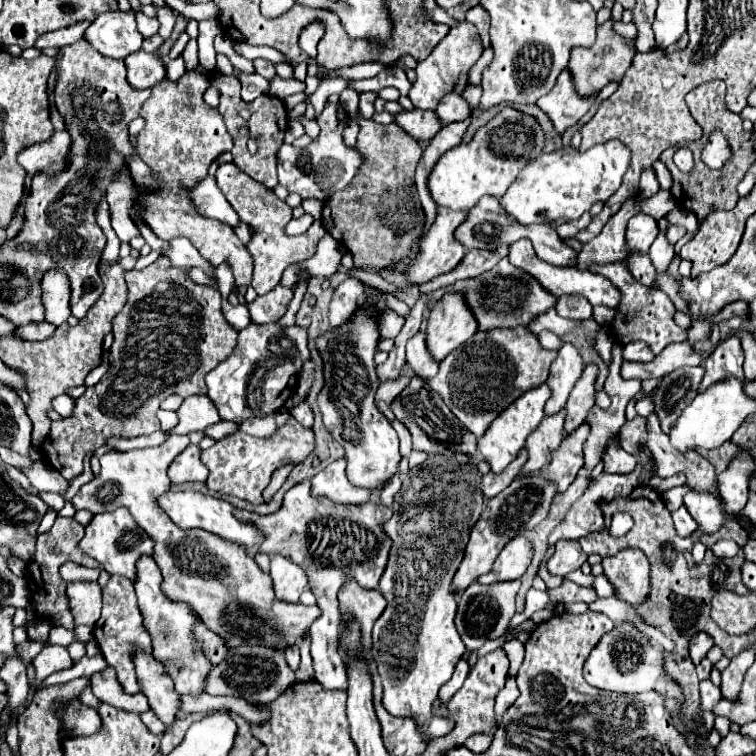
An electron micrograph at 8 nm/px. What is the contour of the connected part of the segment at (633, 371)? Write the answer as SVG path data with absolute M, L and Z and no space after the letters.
M679 342L667 346L661 354L655 356L655 360L641 364L641 362L623 362L621 376L623 378L663 378L669 372L681 368L681 366L697 366L701 362L699 354L689 346L689 342Z

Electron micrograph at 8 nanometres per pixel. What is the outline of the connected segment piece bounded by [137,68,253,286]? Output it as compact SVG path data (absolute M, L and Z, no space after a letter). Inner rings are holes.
M199 68L185 72L183 78L177 82L171 82L169 78L163 78L159 86L153 88L155 98L163 104L151 104L151 98L143 104L141 116L145 118L145 128L137 136L137 150L143 162L161 178L161 188L153 192L151 196L141 200L141 216L145 224L159 236L159 238L189 238L193 246L201 252L203 258L207 258L213 266L219 266L221 262L229 262L233 266L233 276L237 286L249 286L251 284L251 270L253 270L253 258L247 246L239 240L235 230L229 224L223 224L219 220L211 220L201 216L193 204L189 202L183 188L189 188L203 180L207 176L207 170L211 162L231 150L233 138L225 130L223 116L219 116L217 108L209 108L203 102L203 94L209 88L209 76L203 74Z

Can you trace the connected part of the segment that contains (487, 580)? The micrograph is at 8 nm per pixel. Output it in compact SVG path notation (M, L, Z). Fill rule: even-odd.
M525 536L513 538L501 550L491 572L479 576L477 582L479 584L493 584L493 582L503 582L503 580L517 580L525 574L529 562L531 562L531 556L533 556L531 542Z

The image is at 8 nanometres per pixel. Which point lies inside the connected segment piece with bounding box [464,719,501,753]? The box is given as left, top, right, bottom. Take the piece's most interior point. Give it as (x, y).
(478, 743)

